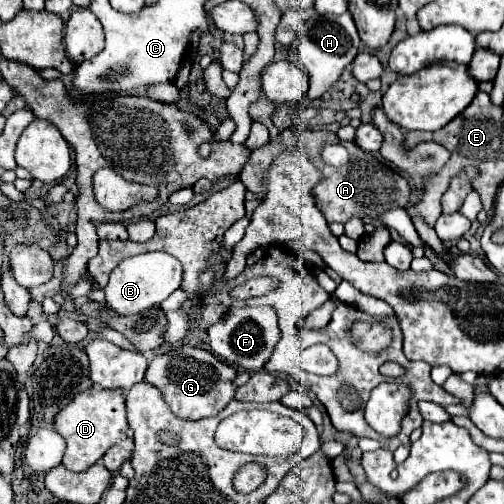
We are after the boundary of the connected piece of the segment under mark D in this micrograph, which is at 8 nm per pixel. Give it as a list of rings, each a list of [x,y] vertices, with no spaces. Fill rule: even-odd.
[[[89,388],[77,394],[53,420],[55,430],[65,440],[63,466],[71,472],[83,472],[103,458],[103,454],[119,440],[127,438],[129,424],[125,416],[125,394],[123,390],[101,390]]]

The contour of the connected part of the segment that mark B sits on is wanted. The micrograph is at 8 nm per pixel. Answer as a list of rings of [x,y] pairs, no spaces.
[[[145,252],[123,260],[109,276],[105,290],[105,304],[121,316],[137,314],[161,304],[173,290],[181,286],[181,264],[167,252]]]

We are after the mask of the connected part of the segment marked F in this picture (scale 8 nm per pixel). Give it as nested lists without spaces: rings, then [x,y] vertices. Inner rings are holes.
[[[253,306],[253,308],[231,308],[217,324],[209,328],[209,344],[215,356],[225,360],[231,366],[243,368],[247,372],[257,372],[269,360],[275,344],[279,342],[277,314],[271,306]]]

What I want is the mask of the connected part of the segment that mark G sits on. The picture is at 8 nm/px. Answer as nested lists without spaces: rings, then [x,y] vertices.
[[[185,344],[165,354],[153,356],[153,360],[149,362],[145,380],[157,390],[161,390],[161,394],[165,396],[165,402],[169,404],[175,416],[185,420],[199,420],[199,418],[215,416],[233,400],[235,376],[237,376],[235,368],[223,364],[211,352]]]

